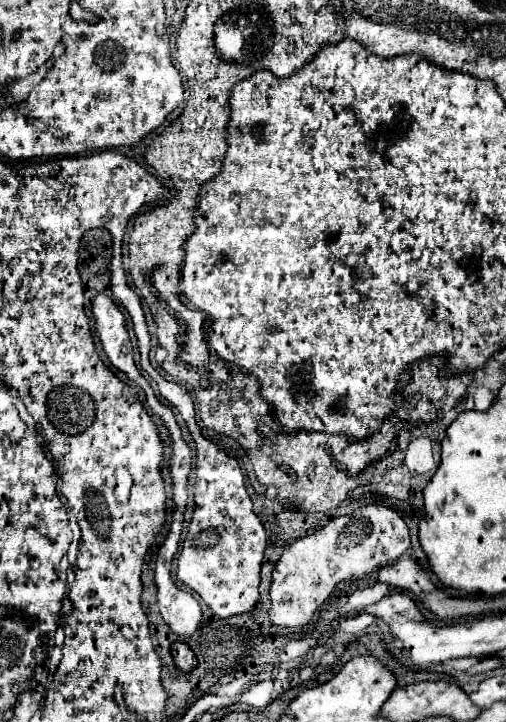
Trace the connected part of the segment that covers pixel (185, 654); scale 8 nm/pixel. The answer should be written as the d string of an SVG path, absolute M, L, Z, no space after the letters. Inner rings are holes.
M180 640L172 644L172 658L174 658L174 664L182 672L190 672L190 670L196 668L196 656L194 656L194 652L190 650L188 644L184 644Z

